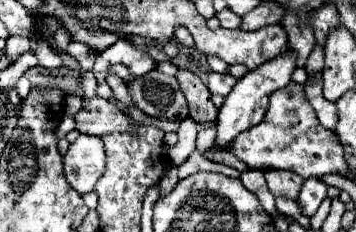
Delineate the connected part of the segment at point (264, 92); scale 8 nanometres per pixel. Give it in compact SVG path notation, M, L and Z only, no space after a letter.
M291 50L281 52L279 56L271 58L269 62L263 62L263 66L249 70L243 78L237 80L237 84L233 86L233 90L225 96L225 102L219 110L219 118L217 118L217 138L215 138L215 148L217 150L225 150L227 144L243 130L259 124L263 120L263 114L267 112L267 102L269 102L269 94L277 88L283 88L291 82L291 74L295 70L295 54L291 54Z

